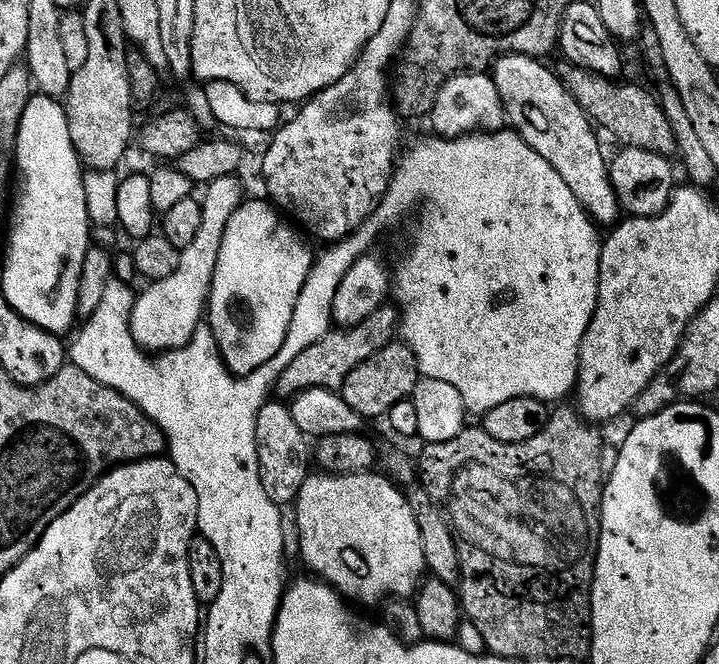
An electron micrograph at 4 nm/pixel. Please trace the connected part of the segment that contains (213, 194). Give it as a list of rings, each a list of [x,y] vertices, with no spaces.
[[[235,175],[223,176],[208,183],[200,200],[202,226],[198,226],[194,242],[180,249],[178,270],[174,270],[174,274],[166,274],[166,278],[151,281],[147,285],[148,289],[135,297],[128,325],[136,343],[149,353],[159,354],[167,352],[169,348],[181,348],[190,334],[201,327],[208,303],[208,287],[214,274],[214,262],[222,242],[222,230],[242,199],[240,184],[236,179]]]

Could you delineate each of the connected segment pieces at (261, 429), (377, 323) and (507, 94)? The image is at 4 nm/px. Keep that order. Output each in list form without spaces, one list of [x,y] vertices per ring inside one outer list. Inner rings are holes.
[[[278,400],[265,401],[256,416],[255,440],[260,462],[260,481],[267,496],[278,506],[295,501],[310,470],[310,444],[304,432],[295,425],[285,403]]]
[[[385,302],[378,310],[374,310],[374,314],[370,314],[370,318],[362,318],[358,326],[336,328],[330,339],[323,336],[318,338],[318,342],[310,342],[310,346],[306,346],[306,350],[301,350],[290,362],[290,366],[286,366],[282,374],[278,374],[274,387],[275,395],[280,398],[291,398],[307,388],[340,389],[342,382],[346,382],[346,374],[350,374],[350,370],[354,370],[358,362],[366,362],[370,354],[378,354],[382,346],[393,343],[397,332],[397,309],[391,303]],[[331,340],[336,343],[336,348],[332,348]]]
[[[507,52],[492,61],[490,75],[498,90],[507,123],[526,142],[526,146],[542,154],[542,158],[562,174],[562,182],[570,186],[574,198],[578,198],[597,225],[615,225],[622,209],[608,177],[609,161],[606,156],[604,160],[600,153],[597,129],[582,106],[578,106],[563,79],[557,73],[555,76],[544,63],[543,59],[517,52]]]

